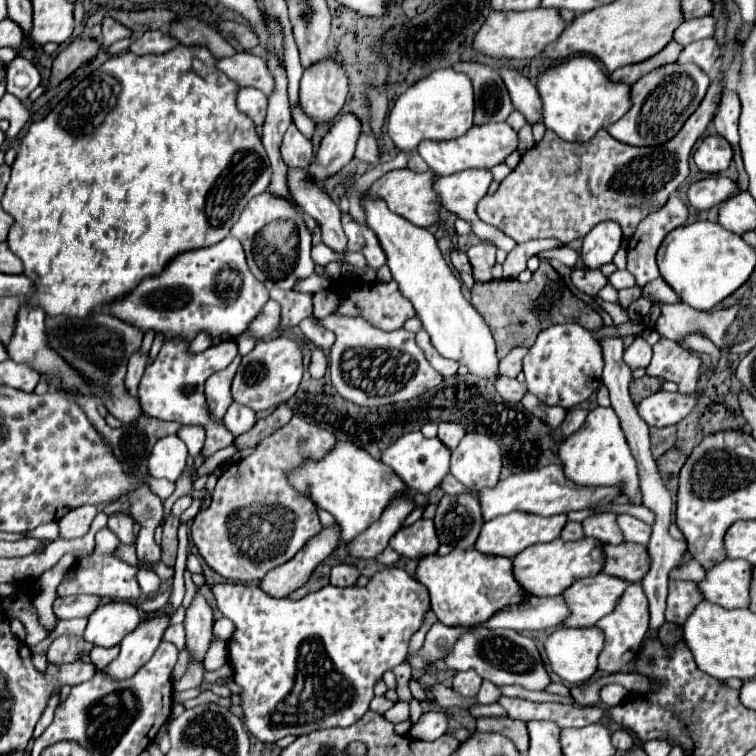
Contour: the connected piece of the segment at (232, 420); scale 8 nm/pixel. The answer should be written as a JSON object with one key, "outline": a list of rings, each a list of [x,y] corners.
{"outline":[[[230,404],[228,412],[224,416],[224,426],[228,428],[228,432],[232,432],[234,436],[240,436],[240,434],[248,432],[254,424],[256,424],[256,414],[252,410],[248,410],[246,406],[240,406],[240,404]]]}

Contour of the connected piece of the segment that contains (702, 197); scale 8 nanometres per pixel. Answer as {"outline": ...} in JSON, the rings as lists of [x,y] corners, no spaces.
{"outline":[[[714,176],[692,184],[688,190],[688,200],[694,208],[706,210],[728,200],[736,192],[738,192],[738,182],[724,176]]]}

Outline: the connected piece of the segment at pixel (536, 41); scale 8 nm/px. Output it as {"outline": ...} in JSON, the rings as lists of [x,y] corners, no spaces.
{"outline":[[[534,8],[534,10],[522,10],[522,12],[492,12],[484,26],[474,36],[474,48],[496,58],[536,58],[542,54],[542,50],[560,38],[564,32],[566,22],[560,16],[558,8]]]}

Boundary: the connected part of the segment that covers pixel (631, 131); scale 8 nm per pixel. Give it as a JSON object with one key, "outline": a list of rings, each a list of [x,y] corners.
{"outline":[[[668,64],[652,70],[630,86],[632,106],[624,118],[608,126],[608,134],[616,140],[632,146],[660,146],[666,144],[668,138],[676,136],[688,116],[700,106],[706,90],[708,90],[708,74],[704,74],[698,66],[692,64]]]}

